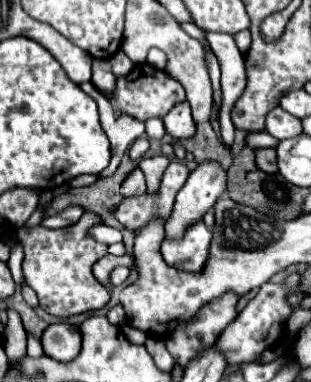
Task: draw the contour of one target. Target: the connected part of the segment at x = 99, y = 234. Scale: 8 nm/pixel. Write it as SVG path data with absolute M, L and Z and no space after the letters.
M96 225L96 227L92 227L90 229L90 233L92 233L92 237L96 239L96 241L104 241L104 243L118 243L118 241L122 241L122 233L118 231L118 229L114 229L114 227L106 227L106 225Z

